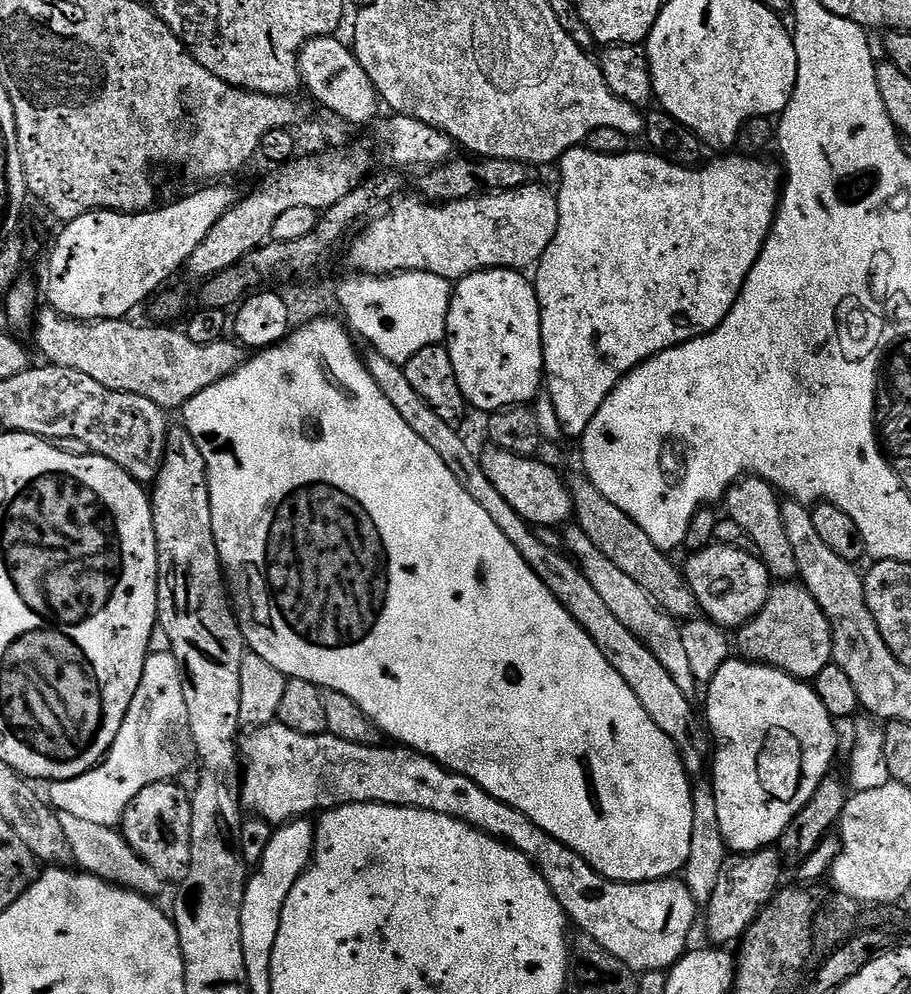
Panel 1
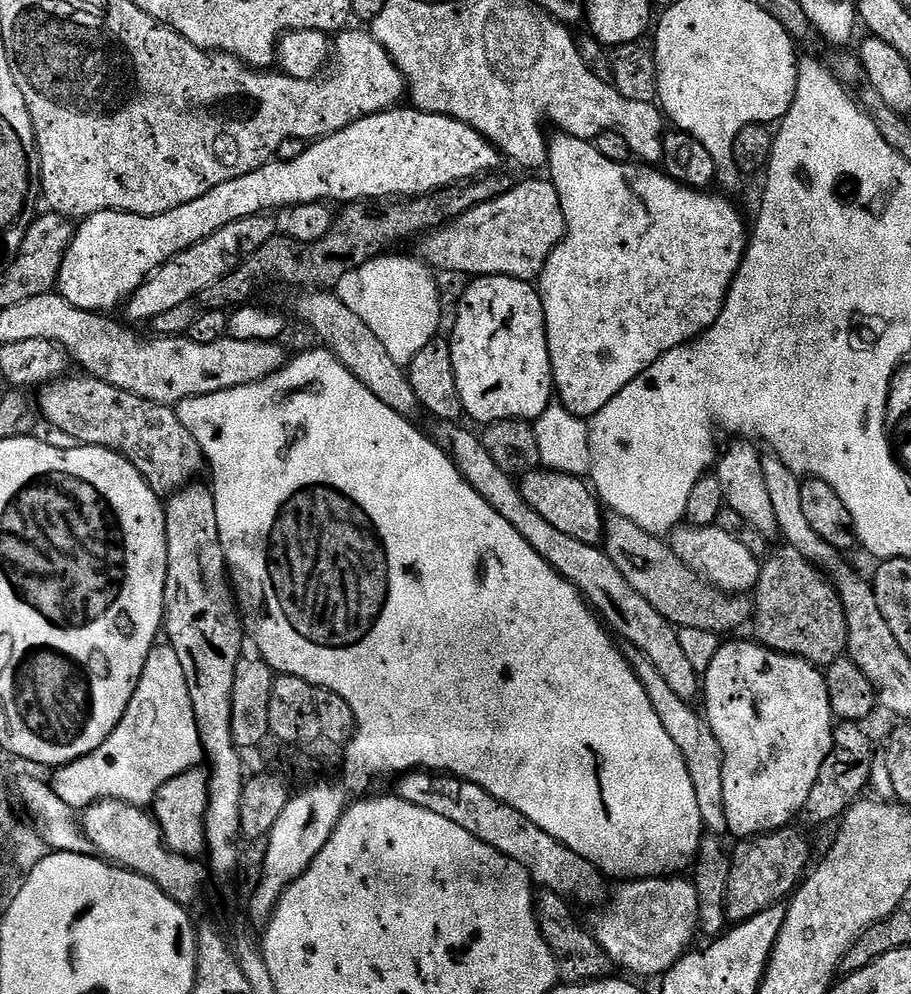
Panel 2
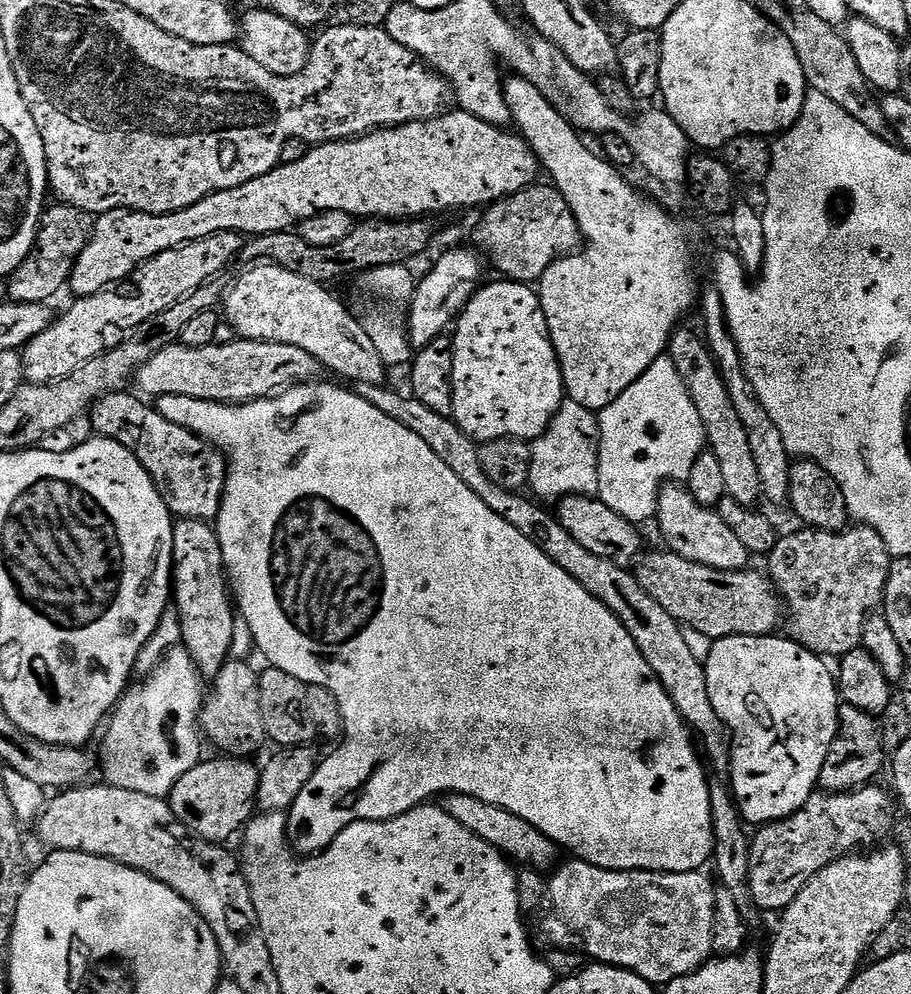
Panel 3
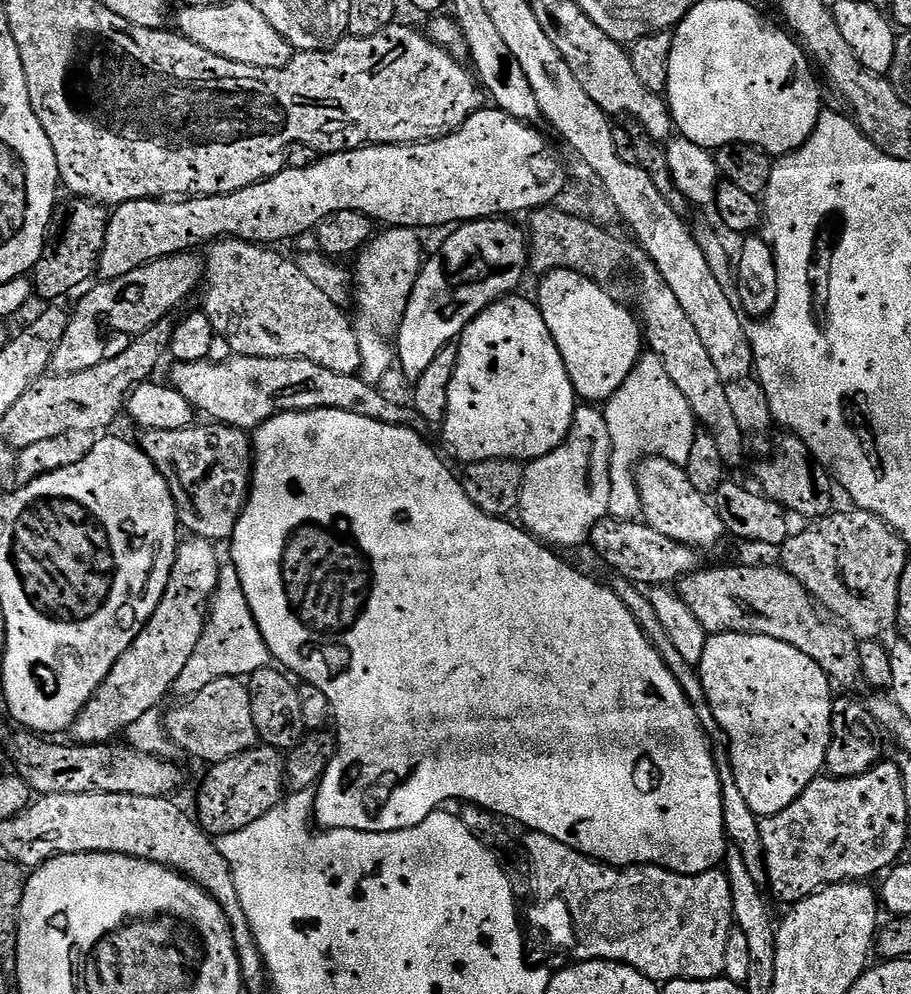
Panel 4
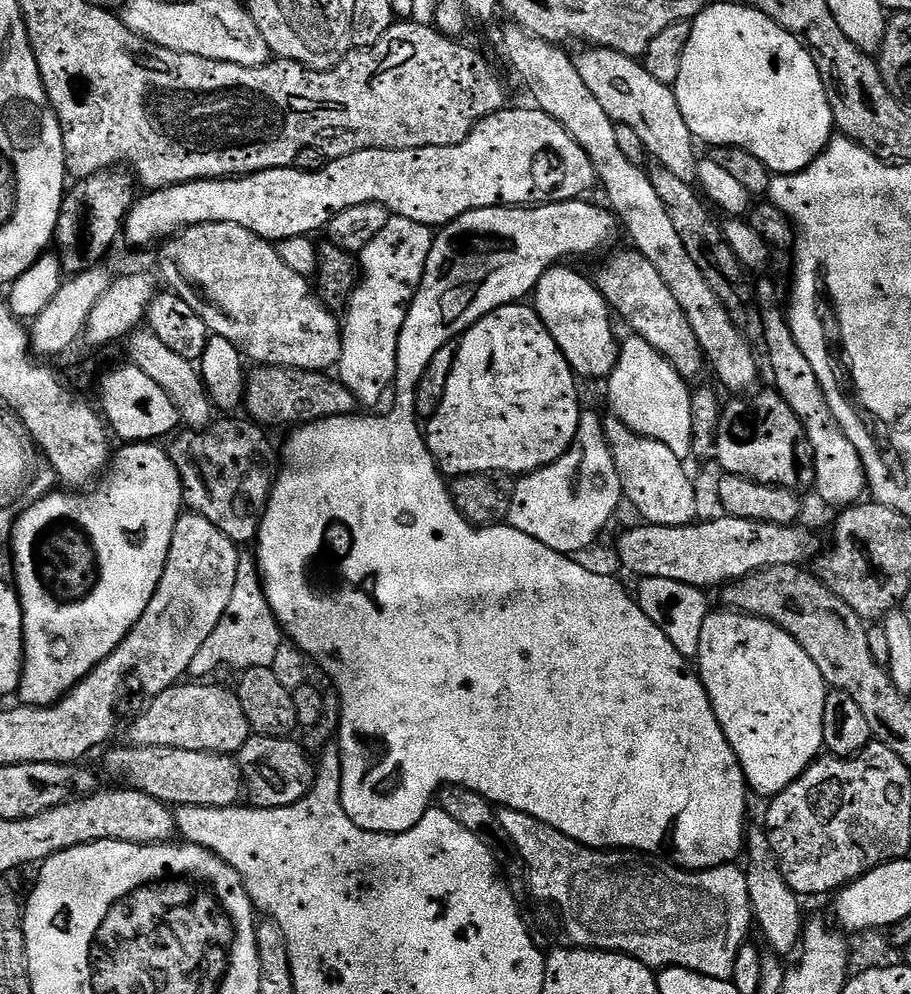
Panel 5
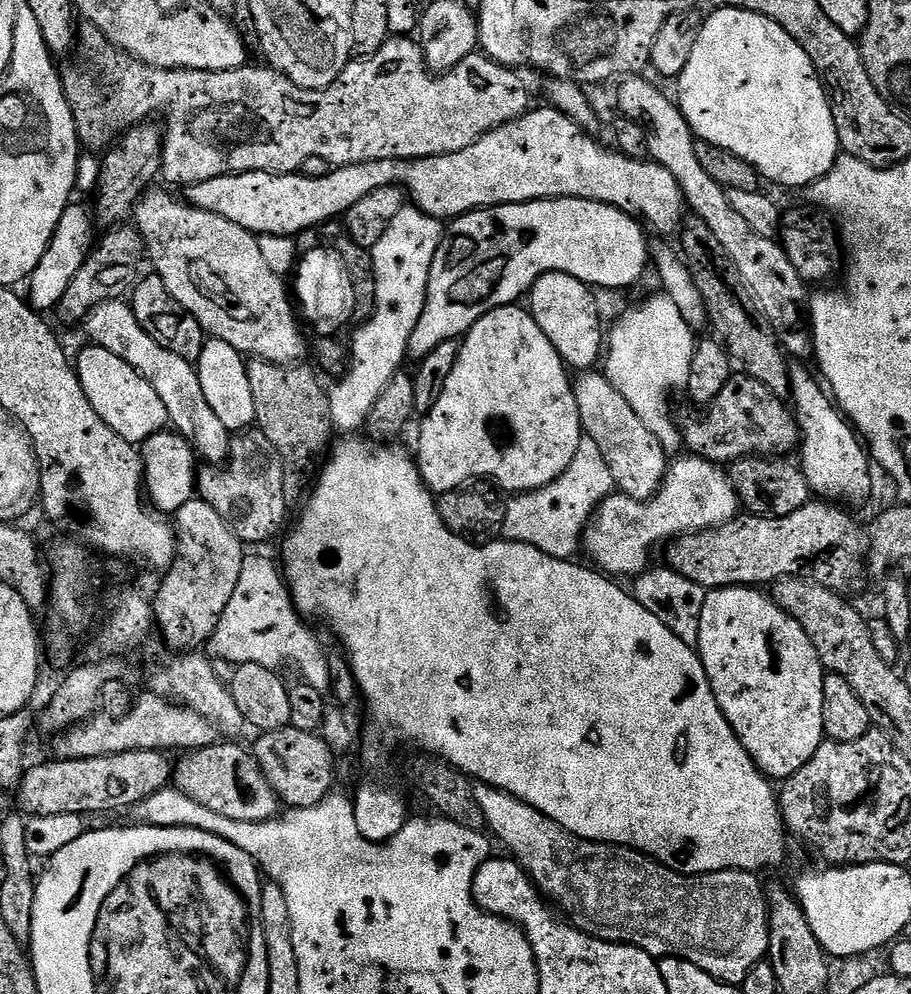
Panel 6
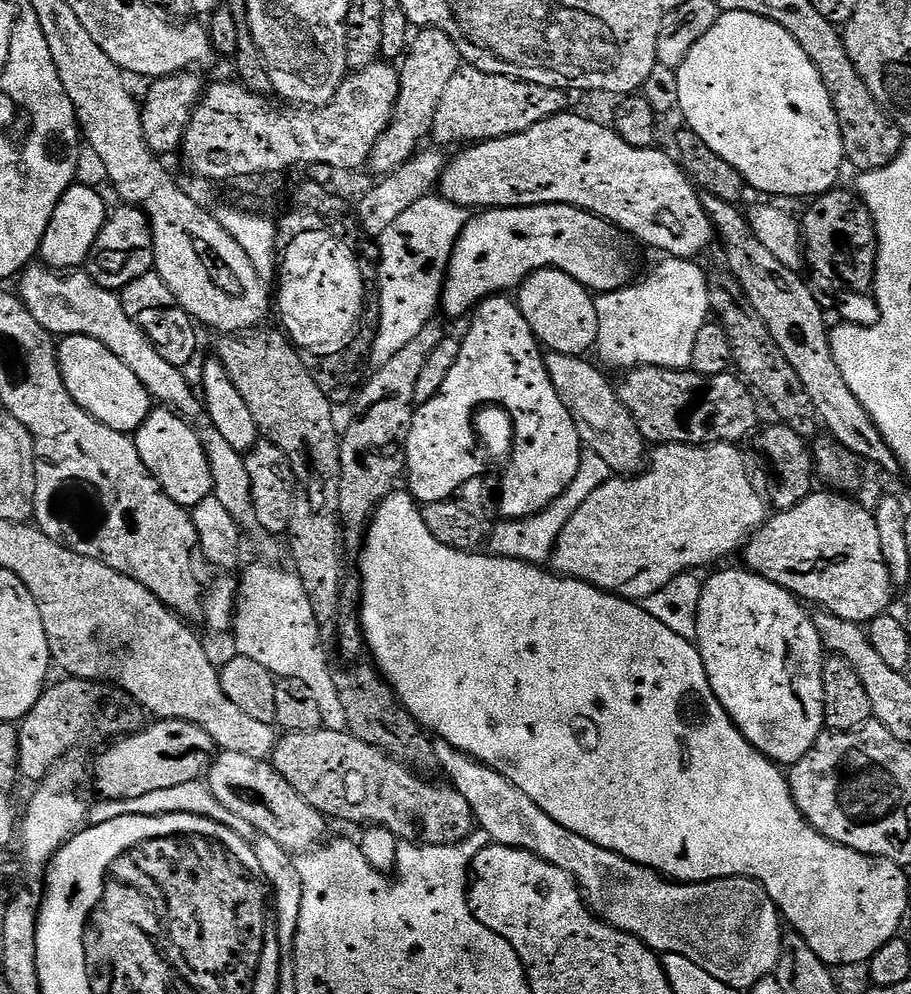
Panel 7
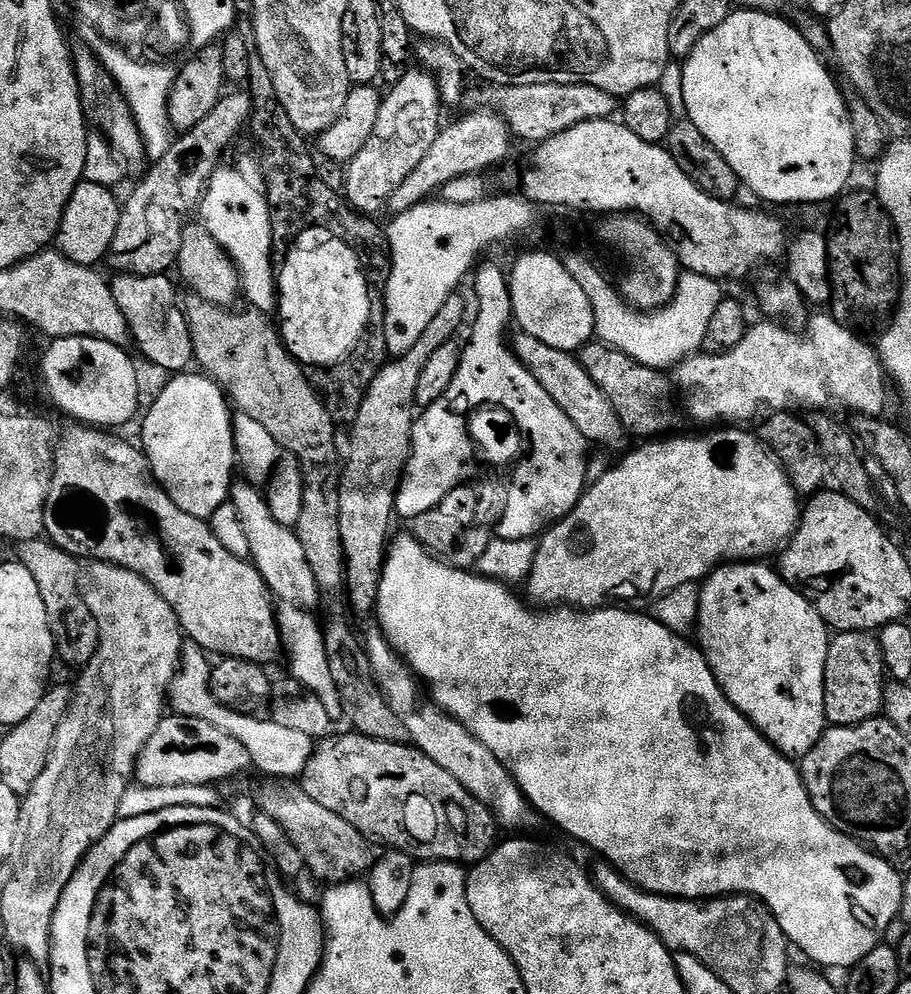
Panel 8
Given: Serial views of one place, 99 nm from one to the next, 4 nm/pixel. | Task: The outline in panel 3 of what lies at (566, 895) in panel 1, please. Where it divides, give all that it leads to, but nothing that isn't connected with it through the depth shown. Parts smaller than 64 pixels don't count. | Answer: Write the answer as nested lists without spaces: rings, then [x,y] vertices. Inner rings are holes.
[[[453,792],[443,797],[442,807],[446,814],[450,814],[450,818],[454,818],[454,822],[462,822],[466,830],[470,830],[490,846],[500,849],[505,857],[511,858],[517,865],[520,863],[522,864],[520,866],[548,870],[557,863],[557,844],[546,834],[542,834],[538,826],[530,826],[526,818],[518,818],[518,814],[510,814],[510,810],[502,810],[502,806],[490,806],[490,802],[482,802],[482,798]]]

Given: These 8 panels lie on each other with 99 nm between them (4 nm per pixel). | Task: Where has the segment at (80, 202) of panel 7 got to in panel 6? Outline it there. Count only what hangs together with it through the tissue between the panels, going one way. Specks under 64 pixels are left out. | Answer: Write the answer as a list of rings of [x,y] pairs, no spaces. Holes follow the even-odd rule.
[[[69,203],[68,208],[62,214],[62,218],[50,238],[50,246],[46,246],[46,254],[42,254],[42,262],[38,262],[38,266],[30,277],[30,283],[27,285],[27,287],[29,286],[28,292],[26,291],[27,299],[37,313],[48,314],[51,308],[55,309],[59,305],[66,290],[70,290],[70,282],[74,282],[78,270],[82,270],[88,253],[94,247],[94,236],[92,240],[93,213],[89,209],[87,212],[82,205],[76,203]]]

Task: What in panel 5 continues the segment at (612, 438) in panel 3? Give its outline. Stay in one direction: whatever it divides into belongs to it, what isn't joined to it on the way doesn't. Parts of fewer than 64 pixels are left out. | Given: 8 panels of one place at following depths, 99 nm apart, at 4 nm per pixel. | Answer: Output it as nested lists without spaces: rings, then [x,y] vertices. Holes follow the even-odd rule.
[[[635,334],[619,345],[616,365],[607,377],[611,415],[632,432],[662,442],[681,458],[692,454],[692,419],[689,385],[670,366],[670,362],[650,342]]]

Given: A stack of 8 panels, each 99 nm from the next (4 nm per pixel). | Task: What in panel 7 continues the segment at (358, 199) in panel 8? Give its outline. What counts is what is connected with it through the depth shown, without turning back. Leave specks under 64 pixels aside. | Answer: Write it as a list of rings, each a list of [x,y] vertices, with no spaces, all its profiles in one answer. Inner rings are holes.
[[[422,28],[415,33],[406,57],[400,66],[400,92],[396,99],[392,122],[382,133],[369,156],[369,167],[385,176],[396,172],[414,156],[421,144],[431,135],[437,111],[447,95],[454,74],[462,66],[462,57],[455,41],[441,28]]]

